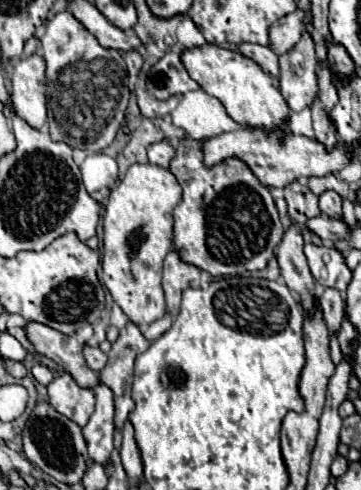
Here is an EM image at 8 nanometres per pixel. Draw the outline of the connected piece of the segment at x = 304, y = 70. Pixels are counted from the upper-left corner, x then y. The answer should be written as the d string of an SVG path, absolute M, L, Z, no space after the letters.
M303 30L301 40L279 58L279 88L291 110L311 106L317 88L317 54L313 36Z

